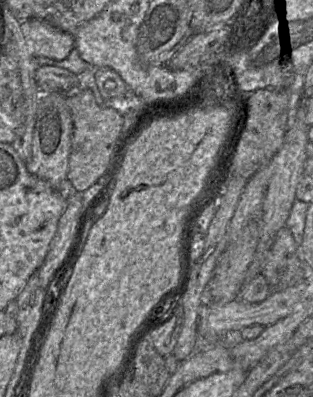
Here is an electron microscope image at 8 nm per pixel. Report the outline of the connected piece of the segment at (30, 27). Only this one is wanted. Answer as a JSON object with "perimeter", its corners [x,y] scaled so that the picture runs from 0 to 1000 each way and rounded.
{"perimeter":[[[128,48],[77,50],[67,55],[67,76],[105,141],[201,151],[240,118],[230,86]]]}

